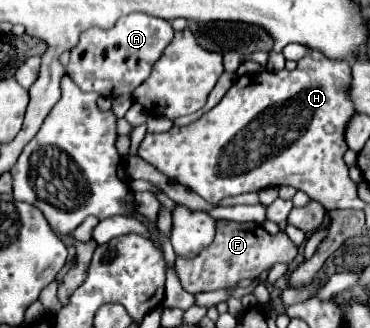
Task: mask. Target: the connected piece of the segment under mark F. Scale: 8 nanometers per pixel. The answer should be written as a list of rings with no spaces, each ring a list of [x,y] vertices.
[[[218,221],[216,237],[196,259],[176,259],[176,271],[182,287],[196,295],[202,291],[216,291],[226,287],[236,287],[242,279],[256,279],[262,271],[272,269],[274,263],[292,263],[298,249],[286,233],[276,233],[274,237],[264,231],[258,223],[232,223]]]

